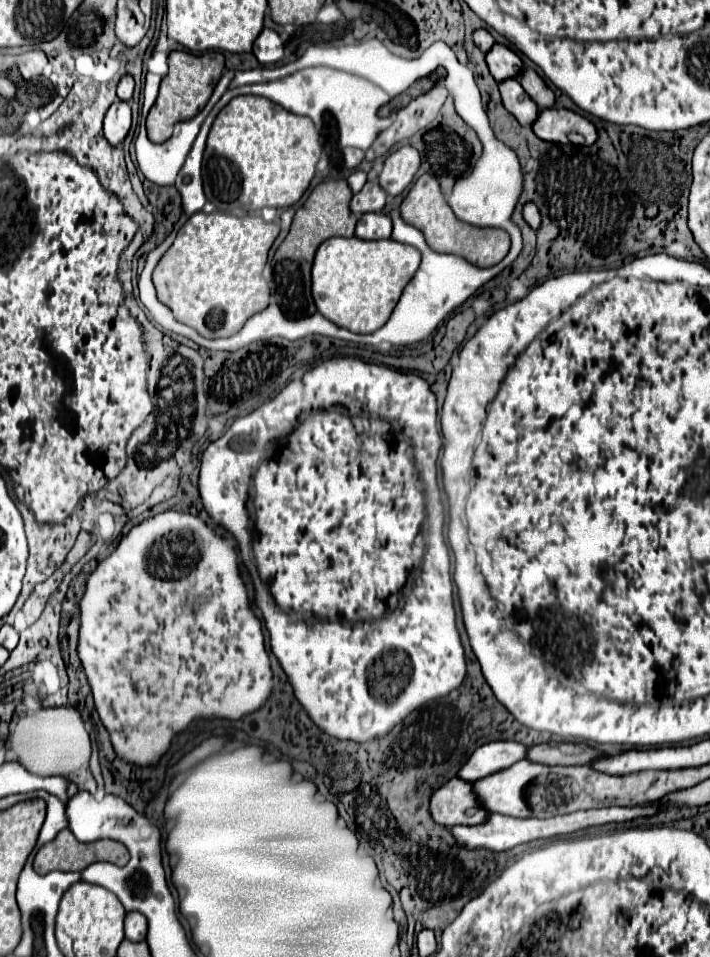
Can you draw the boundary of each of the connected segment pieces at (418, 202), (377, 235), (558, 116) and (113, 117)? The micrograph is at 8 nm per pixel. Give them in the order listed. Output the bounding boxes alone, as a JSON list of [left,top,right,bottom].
[[401,175,511,267],[355,213,391,239],[533,107,597,145],[103,101,131,147]]

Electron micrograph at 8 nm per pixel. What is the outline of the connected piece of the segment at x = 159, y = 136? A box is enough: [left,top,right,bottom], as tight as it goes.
[147,51,225,143]

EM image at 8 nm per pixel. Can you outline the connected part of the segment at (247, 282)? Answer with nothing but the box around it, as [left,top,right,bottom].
[153,211,279,339]

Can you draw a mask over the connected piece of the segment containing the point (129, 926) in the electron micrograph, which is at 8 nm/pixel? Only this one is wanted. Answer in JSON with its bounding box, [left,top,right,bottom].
[125,911,147,941]

